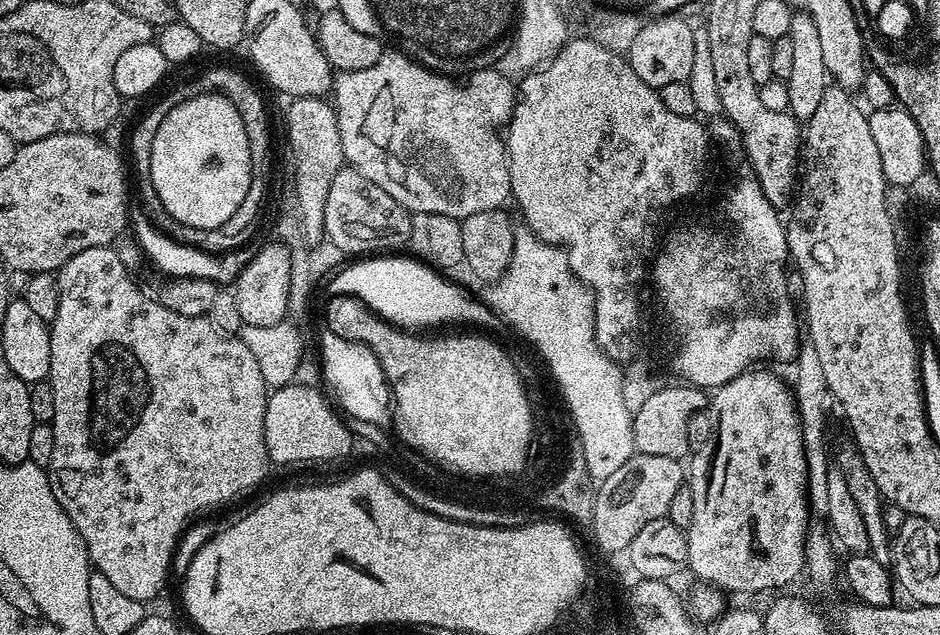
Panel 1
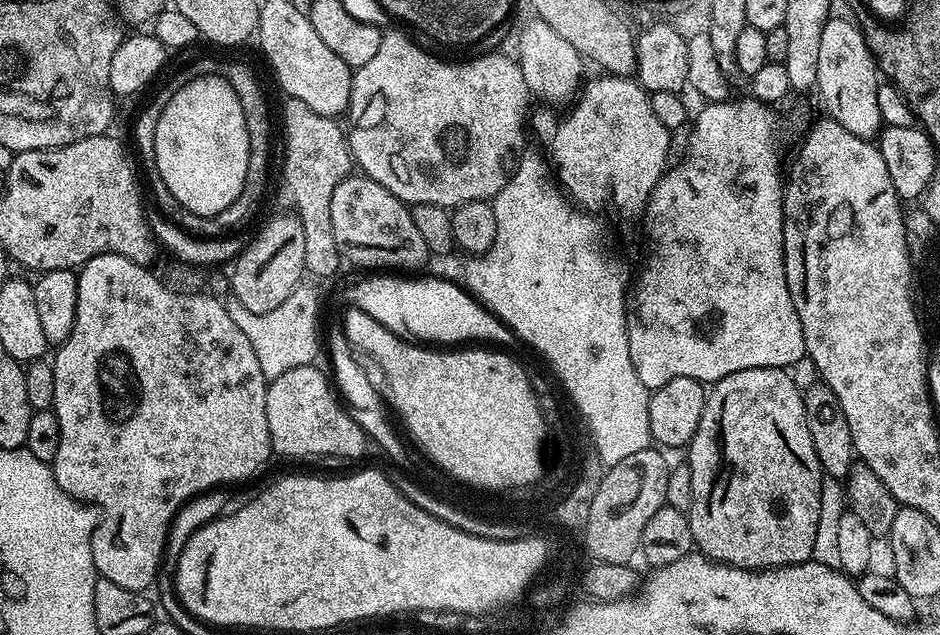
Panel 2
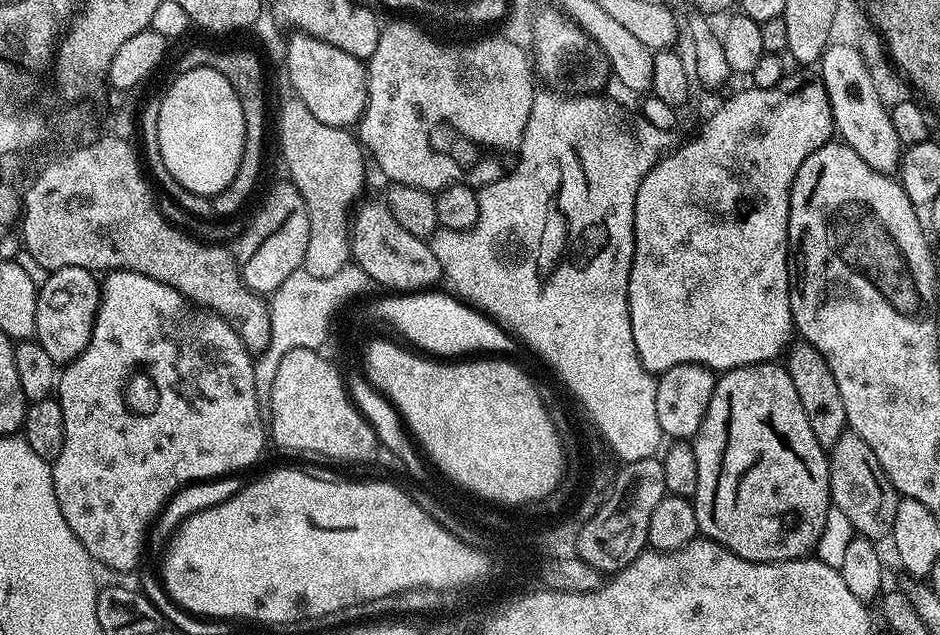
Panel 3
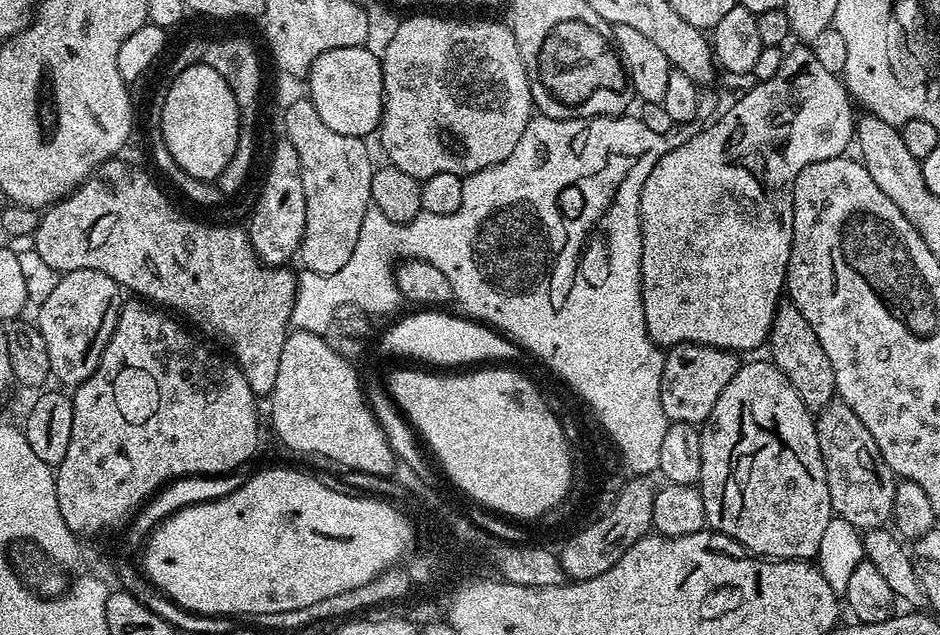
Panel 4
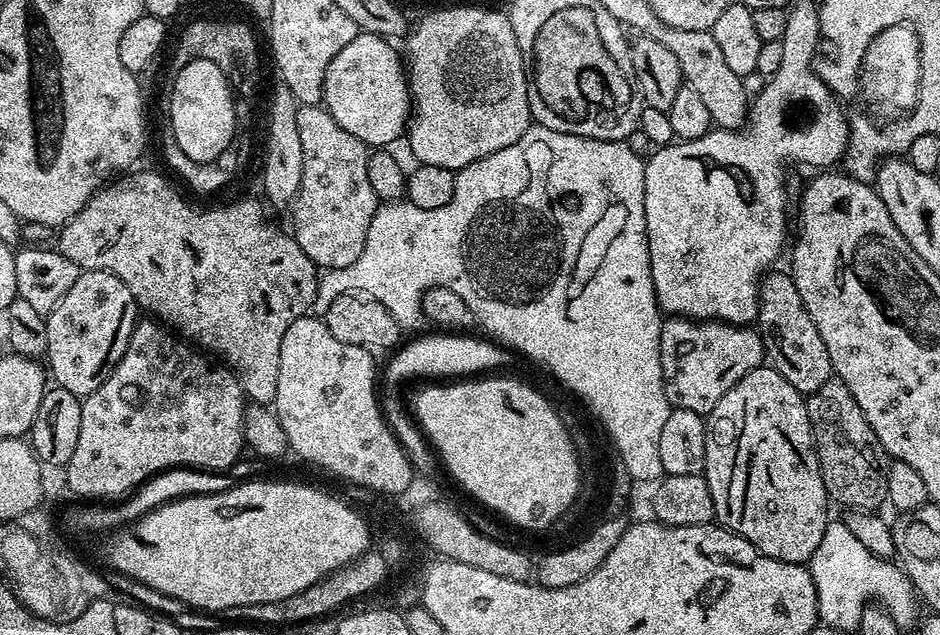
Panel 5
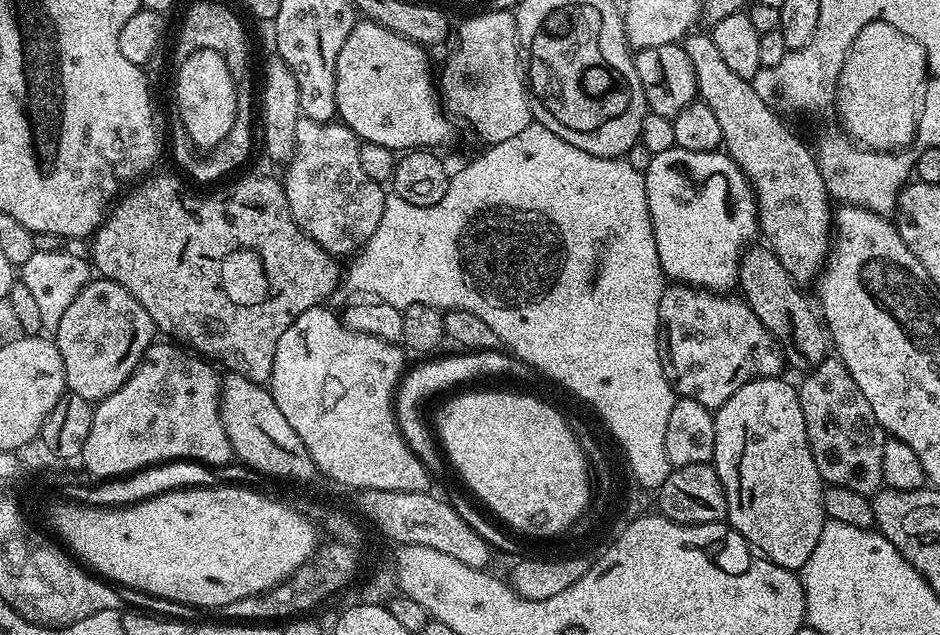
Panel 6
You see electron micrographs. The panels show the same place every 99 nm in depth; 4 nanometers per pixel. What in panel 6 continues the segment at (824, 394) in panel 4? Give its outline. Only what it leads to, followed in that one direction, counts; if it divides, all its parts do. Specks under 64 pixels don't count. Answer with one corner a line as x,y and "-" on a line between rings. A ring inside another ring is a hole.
749,247
740,258
739,291
743,300
750,306
750,310
758,314
758,322
762,322
762,326
766,326
770,335
783,345
787,367
797,368
800,374
807,373
829,359
830,341
826,335
825,325
813,301
811,304
804,297
805,289
797,284
794,277
786,270
786,266
778,262
771,248
756,247

